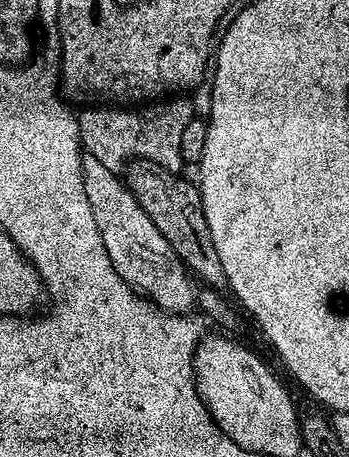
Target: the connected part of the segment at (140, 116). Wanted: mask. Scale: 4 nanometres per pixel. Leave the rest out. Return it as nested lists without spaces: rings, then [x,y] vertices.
[[[164,98],[143,106],[88,106],[76,116],[83,151],[98,158],[106,170],[119,173],[129,162],[149,160],[179,173],[185,167],[180,153],[182,130],[194,118],[191,99]]]

